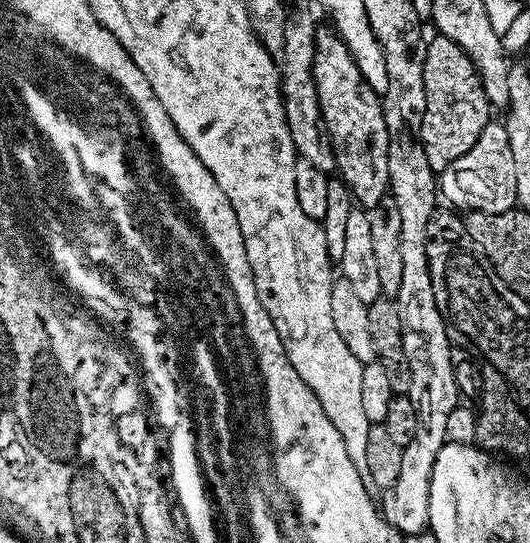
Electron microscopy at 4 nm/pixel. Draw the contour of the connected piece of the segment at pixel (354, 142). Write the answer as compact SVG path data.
M321 28L317 31L313 56L313 80L319 100L321 118L325 121L325 130L333 144L337 156L337 170L344 179L346 188L352 194L352 201L358 207L378 206L389 194L389 173L387 172L387 124L385 107L382 99L373 91L371 84L363 80L359 64L351 56L347 44L332 28Z

